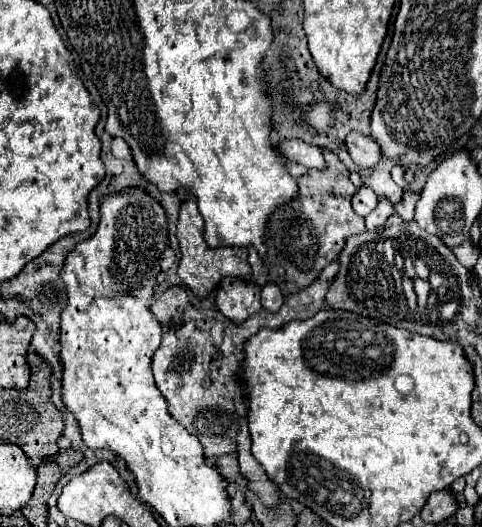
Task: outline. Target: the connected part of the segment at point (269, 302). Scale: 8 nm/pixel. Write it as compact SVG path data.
M267 284L263 290L261 290L261 306L269 312L277 312L283 304L283 294L279 290L277 284Z

